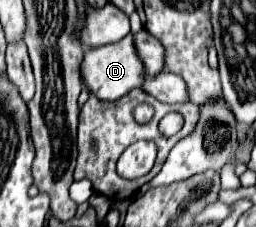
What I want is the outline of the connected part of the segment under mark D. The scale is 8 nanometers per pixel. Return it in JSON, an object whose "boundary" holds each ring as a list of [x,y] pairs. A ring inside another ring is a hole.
{"boundary":[[[129,33],[127,37],[123,37],[121,41],[117,41],[113,45],[87,49],[85,57],[81,61],[81,67],[79,67],[79,75],[85,83],[85,87],[89,89],[89,93],[101,101],[117,101],[123,95],[127,95],[131,89],[141,87],[145,71],[143,71],[141,59],[137,57],[137,51],[133,45],[133,35]]]}

